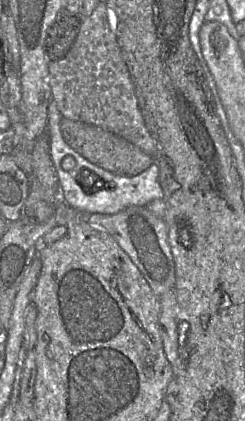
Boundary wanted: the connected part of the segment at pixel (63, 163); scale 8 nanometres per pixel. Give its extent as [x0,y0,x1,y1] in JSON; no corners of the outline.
[47,98,164,215]

